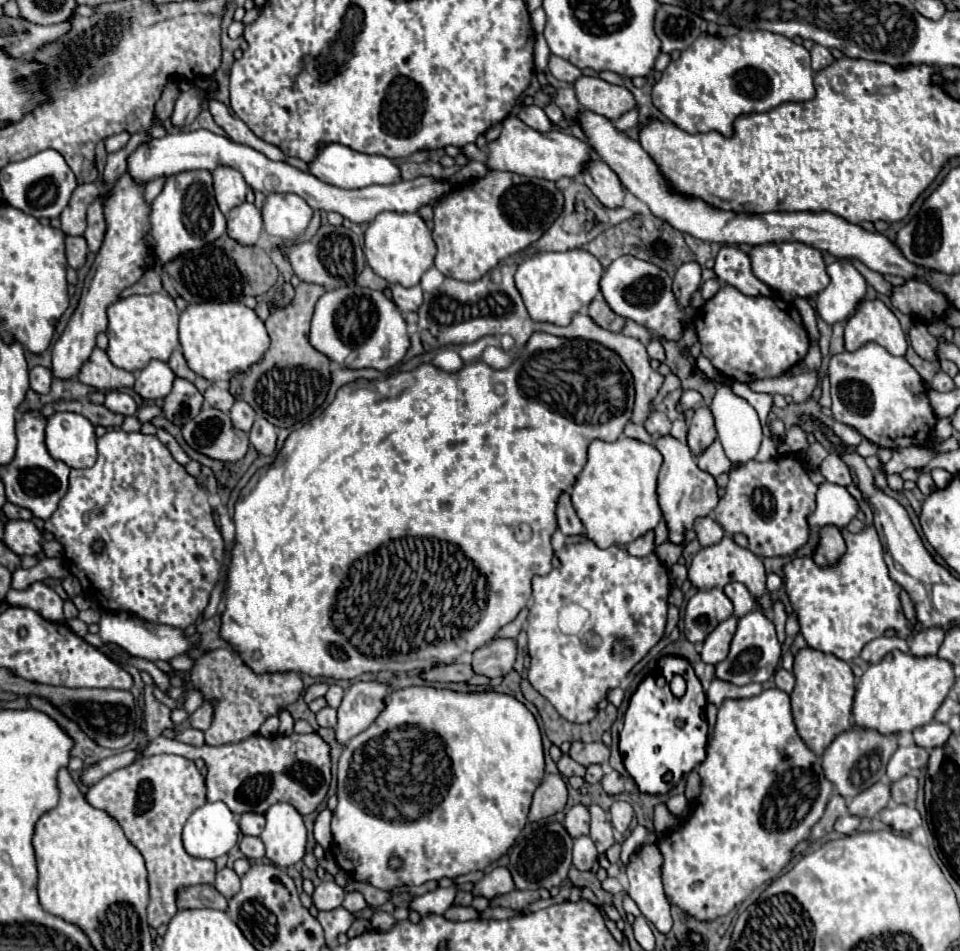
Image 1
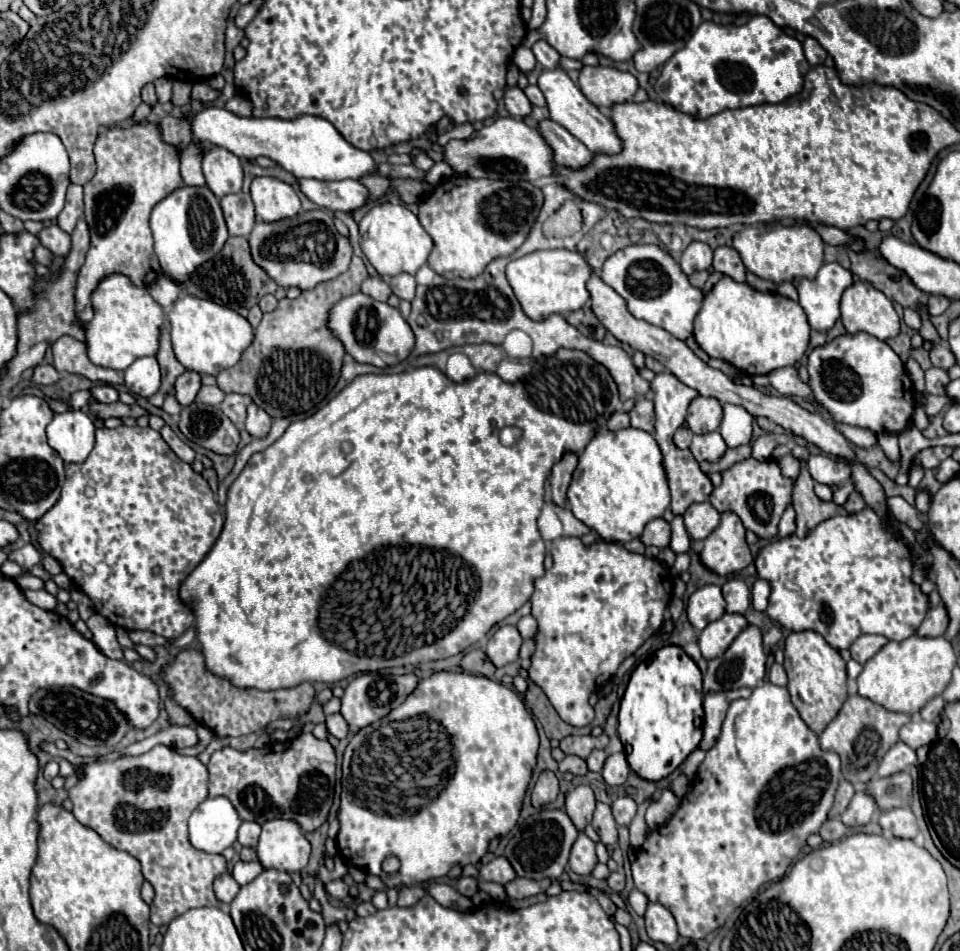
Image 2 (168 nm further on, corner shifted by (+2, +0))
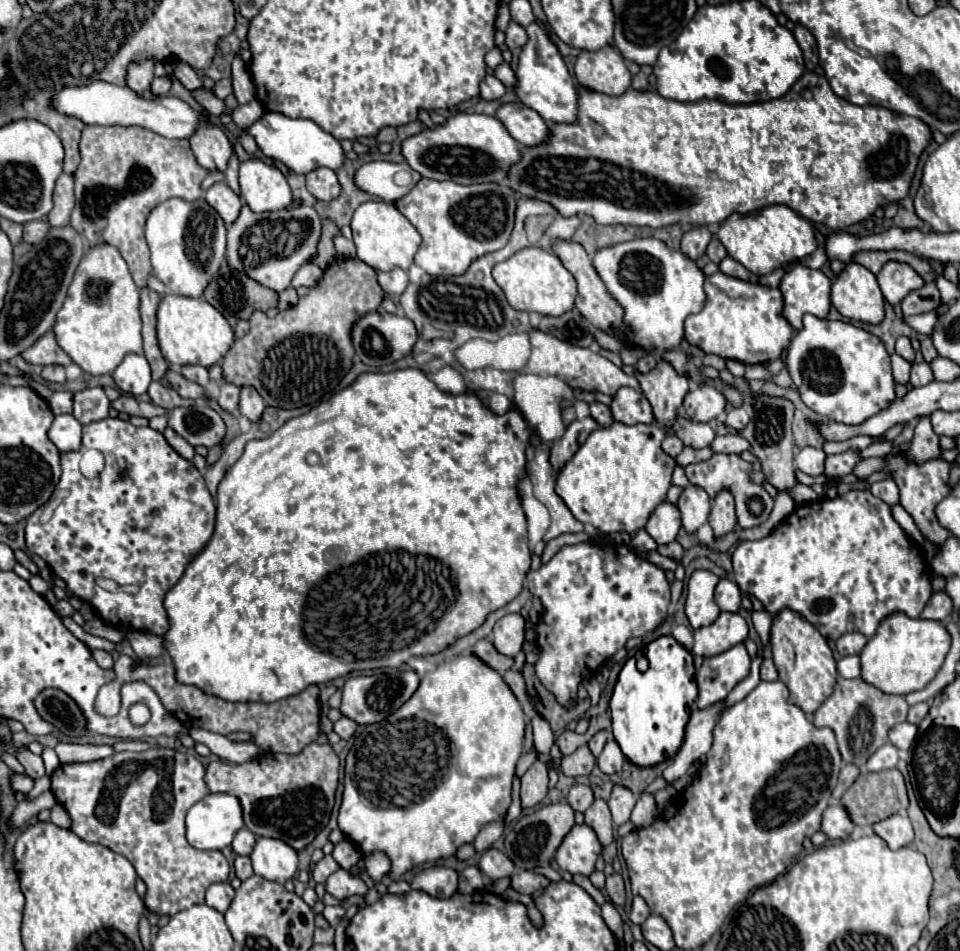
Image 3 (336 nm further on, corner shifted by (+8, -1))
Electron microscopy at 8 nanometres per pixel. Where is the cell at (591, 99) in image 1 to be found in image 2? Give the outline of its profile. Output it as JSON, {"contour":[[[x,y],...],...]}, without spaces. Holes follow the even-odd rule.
{"contour":[[[584,67],[578,77],[578,87],[592,105],[612,109],[618,103],[632,101],[638,91],[638,81],[634,75],[618,69]]]}

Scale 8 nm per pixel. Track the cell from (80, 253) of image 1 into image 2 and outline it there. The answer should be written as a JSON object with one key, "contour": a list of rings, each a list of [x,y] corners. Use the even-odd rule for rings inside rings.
{"contour":[[[50,225],[50,227],[42,229],[42,231],[38,233],[38,237],[40,237],[42,245],[44,245],[44,247],[48,247],[54,255],[66,257],[66,255],[70,253],[70,249],[72,249],[70,235],[68,235],[68,233],[64,233],[64,231],[60,231],[60,227],[58,227],[58,225]]]}

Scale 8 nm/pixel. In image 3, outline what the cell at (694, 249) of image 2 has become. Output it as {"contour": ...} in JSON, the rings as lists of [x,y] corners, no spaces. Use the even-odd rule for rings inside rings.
{"contour":[[[694,226],[682,238],[682,252],[696,260],[700,254],[704,254],[710,240],[712,240],[712,232],[708,230],[708,226]]]}

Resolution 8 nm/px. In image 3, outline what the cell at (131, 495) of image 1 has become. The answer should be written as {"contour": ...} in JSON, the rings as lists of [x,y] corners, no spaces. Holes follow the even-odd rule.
{"contour":[[[104,418],[104,420],[98,420],[98,422],[90,422],[84,426],[82,430],[82,446],[78,452],[64,452],[62,454],[62,478],[54,490],[54,494],[50,496],[50,500],[40,506],[28,520],[26,520],[26,546],[32,554],[38,554],[52,570],[56,576],[60,576],[64,582],[66,582],[66,596],[72,598],[80,598],[88,604],[92,604],[98,614],[102,616],[104,622],[108,624],[114,624],[118,626],[120,630],[146,630],[146,632],[152,632],[152,634],[158,634],[162,636],[166,630],[168,630],[168,618],[166,618],[166,610],[162,606],[164,602],[164,594],[180,580],[186,564],[206,546],[206,542],[210,540],[212,532],[214,532],[214,514],[216,514],[216,504],[214,504],[214,498],[210,496],[210,492],[206,490],[206,484],[204,484],[204,478],[202,474],[198,472],[198,468],[182,458],[166,440],[164,436],[158,432],[158,430],[152,430],[150,426],[148,428],[136,428],[132,426],[128,420],[120,420],[120,418]],[[86,450],[100,450],[106,458],[106,466],[104,470],[100,472],[98,478],[84,478],[82,472],[80,472],[80,456],[82,452]],[[96,578],[110,578],[110,580],[116,580],[118,584],[136,584],[138,586],[138,594],[124,594],[124,592],[108,592],[104,588],[100,588],[96,584]]]}

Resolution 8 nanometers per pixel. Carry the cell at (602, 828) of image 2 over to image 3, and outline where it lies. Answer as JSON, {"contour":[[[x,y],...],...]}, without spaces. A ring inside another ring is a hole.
{"contour":[[[594,800],[594,804],[584,812],[584,822],[594,828],[602,846],[608,846],[614,842],[612,816],[610,816],[610,808],[608,808],[606,800]]]}

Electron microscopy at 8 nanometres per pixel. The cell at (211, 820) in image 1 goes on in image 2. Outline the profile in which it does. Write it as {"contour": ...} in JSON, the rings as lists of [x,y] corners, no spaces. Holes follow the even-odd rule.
{"contour":[[[206,799],[190,815],[190,843],[204,853],[222,853],[236,841],[238,827],[238,813],[228,799]]]}

